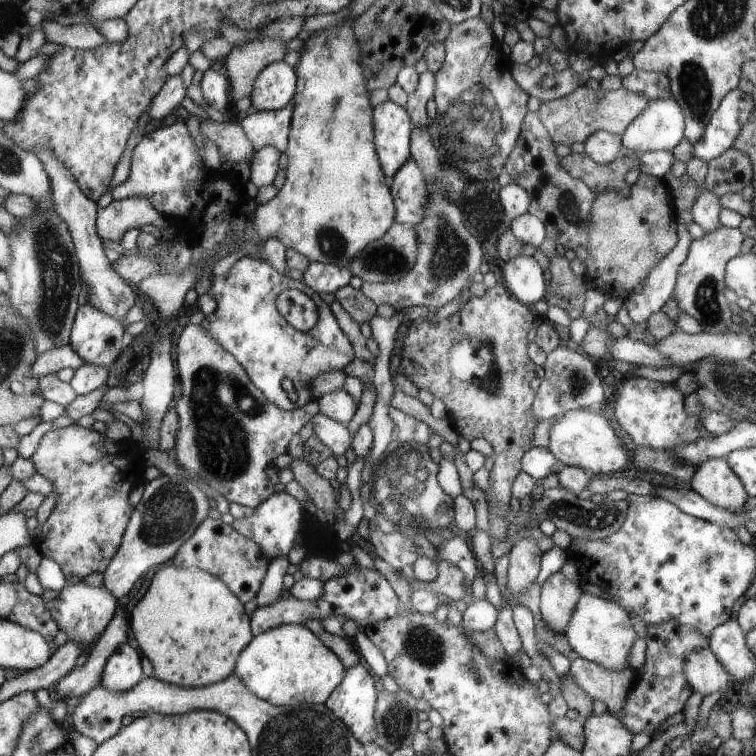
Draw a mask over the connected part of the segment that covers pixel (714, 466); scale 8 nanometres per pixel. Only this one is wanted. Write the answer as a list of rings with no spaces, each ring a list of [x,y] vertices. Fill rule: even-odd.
[[[725,457],[702,462],[689,481],[691,490],[700,494],[706,502],[734,513],[744,510],[744,502],[748,500],[745,486]]]

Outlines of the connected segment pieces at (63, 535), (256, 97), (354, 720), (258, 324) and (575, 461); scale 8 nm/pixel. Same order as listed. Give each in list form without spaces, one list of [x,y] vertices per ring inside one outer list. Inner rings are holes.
[[[76,423],[50,432],[44,431],[44,438],[40,440],[31,459],[37,472],[52,482],[53,490],[58,492],[58,500],[47,521],[40,527],[40,533],[33,539],[33,545],[39,549],[43,558],[54,560],[60,565],[67,584],[78,584],[91,574],[106,571],[122,546],[123,535],[126,534],[127,524],[135,510],[128,502],[130,492],[134,486],[146,484],[142,480],[147,468],[142,453],[143,449],[131,440],[116,442],[107,435]]]
[[[275,61],[256,79],[250,95],[251,104],[258,112],[282,110],[295,98],[297,86],[295,68],[284,61]]]
[[[362,663],[356,664],[354,668],[346,668],[344,680],[335,688],[326,705],[340,720],[344,721],[349,729],[354,733],[356,740],[366,746],[367,750],[373,747],[372,740],[376,738],[376,720],[374,718],[374,704],[376,704],[376,683],[370,676],[370,672],[362,666]]]
[[[240,258],[233,264],[227,277],[213,275],[212,288],[208,294],[216,300],[217,307],[212,313],[198,317],[199,325],[215,336],[215,339],[243,365],[256,388],[260,389],[260,392],[263,392],[264,396],[278,408],[293,411],[310,403],[308,386],[316,376],[332,370],[343,370],[346,364],[350,364],[354,360],[353,344],[343,331],[335,313],[331,311],[328,298],[308,288],[303,281],[295,281],[292,277],[282,276],[272,266],[268,266],[257,258]],[[288,288],[296,288],[296,290],[304,292],[309,298],[312,298],[312,302],[318,308],[318,322],[308,332],[300,332],[299,329],[288,324],[288,321],[284,320],[284,316],[280,314],[279,296]]]
[[[587,409],[565,410],[557,415],[553,418],[549,435],[548,448],[562,464],[591,472],[596,478],[624,472],[633,462],[633,457],[628,458],[628,450],[624,448],[622,440],[616,436],[604,415],[590,414]]]

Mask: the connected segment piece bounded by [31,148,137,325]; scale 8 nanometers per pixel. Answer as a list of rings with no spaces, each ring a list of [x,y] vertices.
[[[38,148],[38,150],[31,150],[40,162],[44,164],[46,174],[50,176],[50,184],[52,184],[52,204],[54,210],[60,218],[64,219],[66,226],[70,231],[72,242],[74,243],[74,250],[76,253],[76,260],[80,267],[80,282],[85,283],[89,288],[88,304],[92,304],[94,308],[99,308],[100,312],[108,314],[108,316],[116,317],[116,320],[126,323],[126,318],[130,309],[135,306],[136,293],[130,285],[118,276],[118,272],[114,272],[112,264],[106,258],[104,253],[105,248],[102,244],[102,239],[98,236],[96,230],[96,216],[100,206],[94,201],[86,198],[84,192],[80,190],[80,186],[74,182],[72,172],[66,170],[66,166],[52,154],[52,150],[48,148]]]

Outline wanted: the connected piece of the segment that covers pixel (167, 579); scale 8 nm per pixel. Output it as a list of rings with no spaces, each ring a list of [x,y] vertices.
[[[170,562],[164,563],[164,566],[154,574],[146,594],[142,596],[142,599],[134,606],[132,612],[129,613],[129,630],[133,632],[132,634],[134,634],[136,642],[138,642],[138,648],[152,662],[154,676],[160,676],[160,680],[176,684],[176,686],[196,686],[196,688],[222,682],[234,674],[239,656],[246,650],[248,643],[253,639],[252,634],[250,634],[250,616],[244,610],[243,601],[236,596],[235,592],[232,592],[232,589],[227,584],[224,584],[223,580],[220,580],[220,577],[212,576],[212,573],[204,572],[200,569],[176,568],[176,565]]]

